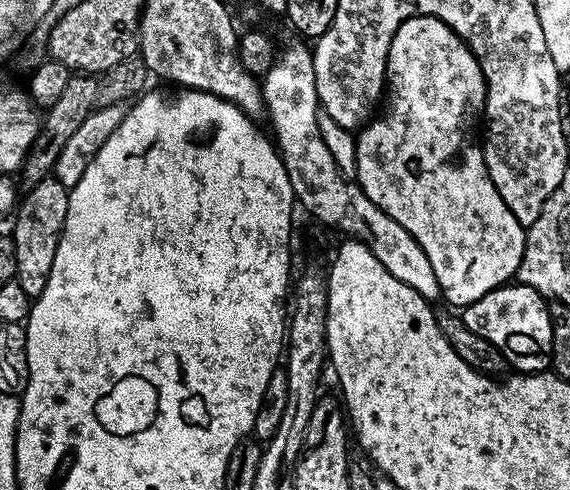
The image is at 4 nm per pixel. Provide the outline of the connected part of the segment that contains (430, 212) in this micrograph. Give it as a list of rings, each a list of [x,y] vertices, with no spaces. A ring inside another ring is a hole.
[[[409,16],[409,17],[408,17],[408,18],[407,18],[407,19],[406,19],[406,20],[405,20],[405,21],[404,21],[404,22],[403,22],[403,26],[399,26],[399,30],[398,30],[398,31],[397,31],[397,33],[396,33],[396,34],[395,34],[395,38],[394,38],[394,39],[393,39],[393,42],[394,42],[394,46],[393,46],[393,48],[392,48],[392,50],[391,50],[391,51],[389,51],[389,59],[390,59],[390,61],[389,61],[389,63],[388,63],[388,65],[387,65],[387,100],[388,100],[388,96],[389,96],[389,105],[387,105],[387,106],[386,106],[386,108],[385,108],[385,113],[383,113],[383,114],[382,114],[382,116],[381,116],[381,117],[379,117],[379,116],[380,116],[380,115],[378,115],[378,116],[377,116],[377,117],[376,117],[376,118],[373,118],[373,119],[370,119],[370,121],[369,121],[369,123],[368,123],[368,124],[366,124],[366,125],[364,125],[364,127],[362,127],[362,128],[361,128],[361,129],[360,129],[360,131],[358,131],[358,132],[357,132],[357,133],[356,133],[356,136],[355,136],[355,139],[356,139],[356,142],[357,142],[357,175],[356,175],[356,177],[355,177],[355,180],[356,180],[356,183],[358,183],[358,184],[360,184],[360,186],[361,186],[361,189],[362,189],[362,190],[364,190],[364,191],[365,191],[365,193],[366,193],[366,194],[367,194],[367,198],[371,198],[371,202],[375,202],[375,206],[376,206],[376,207],[377,207],[377,208],[381,208],[381,209],[382,209],[382,210],[383,210],[383,211],[385,211],[385,212],[386,212],[386,213],[387,213],[387,214],[388,214],[388,215],[389,215],[389,216],[390,216],[390,217],[391,217],[391,218],[395,218],[395,222],[399,222],[399,226],[403,226],[403,230],[407,230],[407,231],[408,231],[408,232],[410,232],[410,233],[411,233],[411,235],[412,235],[412,236],[413,236],[413,237],[414,237],[414,238],[415,238],[415,242],[419,242],[419,246],[423,246],[423,254],[427,254],[427,262],[431,262],[431,270],[435,270],[435,278],[439,278],[439,286],[440,286],[440,287],[441,287],[441,295],[442,295],[442,297],[443,297],[443,300],[444,300],[444,303],[446,303],[446,302],[447,302],[447,303],[449,303],[449,304],[458,304],[458,306],[464,306],[464,305],[467,305],[467,304],[470,304],[470,303],[471,303],[471,302],[475,302],[475,301],[476,301],[476,300],[478,300],[478,299],[479,299],[479,298],[483,298],[483,294],[487,294],[487,293],[488,293],[488,292],[489,292],[489,291],[490,291],[490,290],[492,290],[492,289],[493,289],[493,288],[500,288],[500,287],[502,287],[502,285],[504,285],[504,284],[505,284],[505,283],[506,283],[506,282],[509,282],[509,281],[512,281],[512,280],[513,280],[513,279],[514,279],[514,277],[516,277],[516,275],[517,275],[517,267],[518,267],[518,266],[519,266],[519,262],[520,262],[520,261],[521,261],[521,259],[522,259],[522,258],[523,258],[523,250],[524,250],[524,249],[525,249],[525,233],[526,233],[526,231],[527,231],[527,228],[526,228],[526,225],[523,225],[523,224],[521,224],[521,223],[519,223],[519,221],[517,221],[517,219],[516,219],[516,218],[515,218],[515,214],[511,214],[511,210],[507,210],[507,202],[503,202],[503,198],[499,198],[499,190],[495,190],[495,186],[494,186],[494,185],[493,185],[493,183],[492,183],[492,182],[491,182],[491,178],[490,178],[490,177],[489,177],[489,175],[488,175],[488,174],[487,174],[487,166],[486,166],[486,165],[485,165],[485,153],[484,153],[484,151],[483,151],[483,148],[482,148],[482,145],[481,145],[481,144],[480,144],[480,143],[478,143],[478,141],[477,141],[477,144],[476,144],[476,142],[475,142],[475,141],[473,141],[473,127],[475,127],[475,126],[476,126],[476,124],[477,124],[477,127],[478,127],[478,124],[479,124],[479,117],[480,117],[480,116],[481,116],[481,115],[482,115],[482,113],[484,113],[484,110],[485,110],[485,82],[484,82],[484,80],[482,80],[482,79],[480,79],[480,78],[477,78],[477,77],[480,77],[480,75],[481,75],[481,65],[480,65],[480,64],[478,64],[478,62],[477,62],[477,59],[476,59],[476,58],[475,58],[475,56],[474,56],[474,54],[473,54],[473,52],[472,52],[472,51],[470,51],[470,49],[469,49],[469,46],[468,46],[468,44],[466,44],[466,43],[465,43],[465,41],[464,41],[464,40],[462,40],[462,39],[461,39],[461,37],[460,37],[460,36],[458,36],[458,35],[457,35],[457,33],[456,33],[456,32],[454,32],[454,31],[453,31],[453,29],[452,29],[452,28],[448,28],[448,26],[446,26],[446,24],[444,24],[444,22],[443,22],[443,21],[442,21],[442,20],[440,20],[440,19],[439,19],[439,18],[435,18],[435,17],[434,17],[434,16]],[[433,56],[434,56],[434,58],[435,58],[435,59],[437,59],[437,60],[441,60],[441,59],[443,59],[443,58],[444,58],[444,56],[446,56],[446,58],[447,58],[447,59],[449,59],[449,60],[450,60],[450,62],[451,62],[451,63],[453,63],[453,64],[462,64],[462,66],[463,66],[463,67],[465,67],[465,68],[466,68],[466,70],[467,70],[467,71],[469,71],[469,72],[470,72],[470,74],[471,74],[471,75],[473,75],[473,76],[474,76],[474,78],[477,78],[477,79],[474,79],[474,80],[475,80],[475,81],[473,81],[473,80],[469,80],[469,81],[467,81],[467,82],[466,82],[466,84],[465,84],[465,80],[464,80],[464,78],[463,78],[463,77],[461,77],[461,76],[424,76],[424,72],[425,72],[425,68],[429,68],[429,67],[431,67],[431,66],[432,66],[432,64],[433,64]]]

